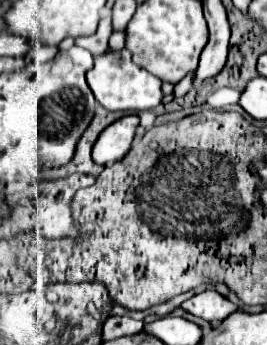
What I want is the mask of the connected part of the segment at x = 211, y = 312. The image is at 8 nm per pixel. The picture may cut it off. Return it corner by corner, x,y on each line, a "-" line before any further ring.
206,290
206,292
200,292
200,294
192,296
190,300
186,300
182,304
182,308
186,312
198,316
198,318
208,320
208,322
220,322
228,314
238,310
236,304
232,304
228,298
224,298
216,290

